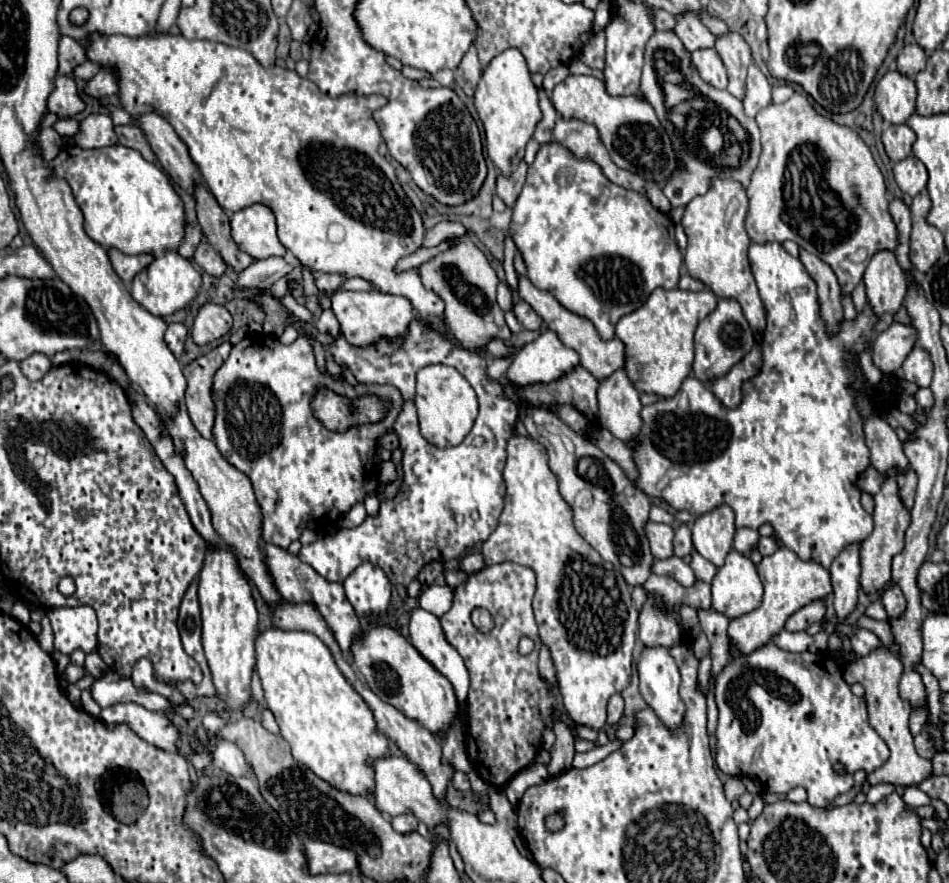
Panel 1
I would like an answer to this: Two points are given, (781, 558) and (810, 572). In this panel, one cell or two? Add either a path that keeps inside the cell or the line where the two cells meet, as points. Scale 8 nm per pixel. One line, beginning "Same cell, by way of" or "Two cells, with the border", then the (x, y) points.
Same cell, by way of (796, 573)

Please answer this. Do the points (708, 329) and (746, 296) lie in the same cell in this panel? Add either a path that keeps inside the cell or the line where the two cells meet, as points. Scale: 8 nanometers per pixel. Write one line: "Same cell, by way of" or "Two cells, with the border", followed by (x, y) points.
Two cells, with the border (719, 298), (732, 298), (738, 301), (740, 307), (742, 308), (744, 317), (746, 317), (748, 323), (750, 324), (750, 327), (752, 328), (756, 341)

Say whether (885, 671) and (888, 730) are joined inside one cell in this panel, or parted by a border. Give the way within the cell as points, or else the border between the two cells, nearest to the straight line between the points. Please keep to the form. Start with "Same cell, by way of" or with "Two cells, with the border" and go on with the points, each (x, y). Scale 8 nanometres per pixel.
Same cell, by way of (887, 730)

